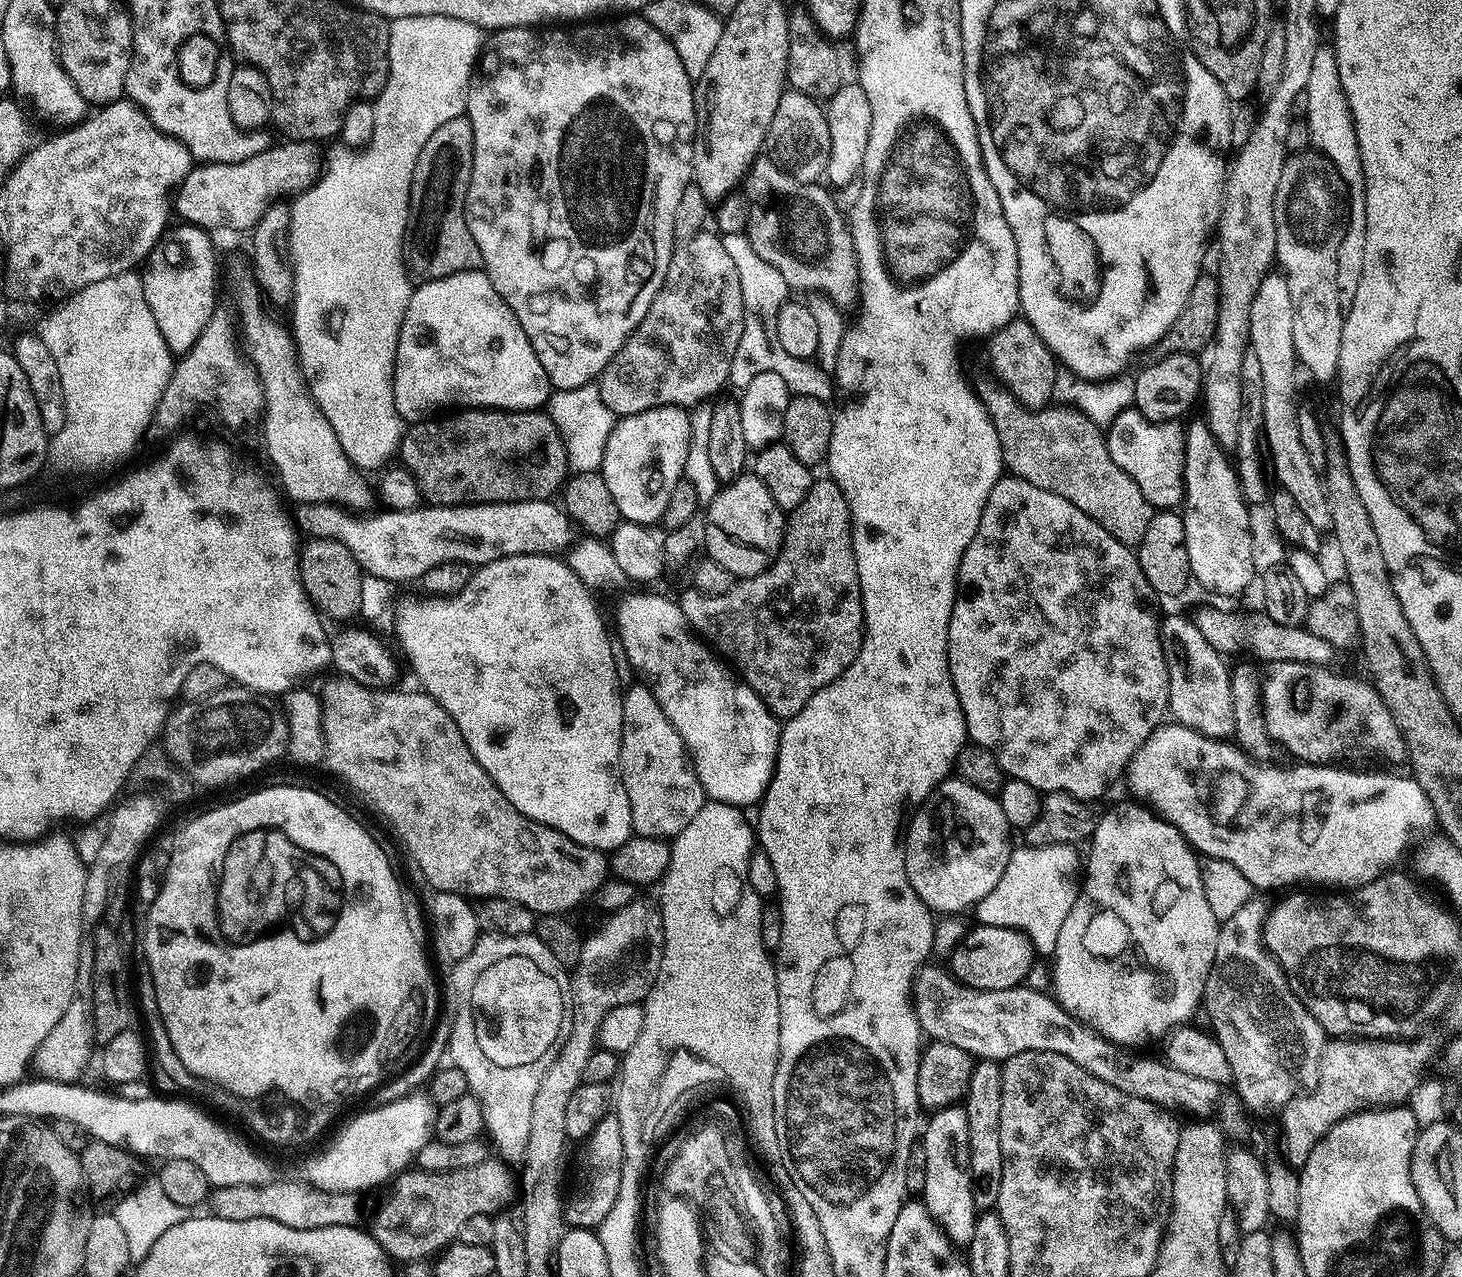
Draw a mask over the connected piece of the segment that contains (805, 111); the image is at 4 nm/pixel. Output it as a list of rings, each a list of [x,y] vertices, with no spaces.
[[[785,90],[782,98],[778,98],[778,110],[774,110],[774,118],[770,118],[766,152],[782,171],[789,172],[796,180],[804,184],[819,181],[826,173],[826,162],[830,158],[830,130],[825,109],[806,94]]]

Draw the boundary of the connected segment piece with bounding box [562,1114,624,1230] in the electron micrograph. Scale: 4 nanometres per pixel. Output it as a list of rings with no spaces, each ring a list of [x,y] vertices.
[[[614,1114],[606,1115],[602,1118],[602,1122],[598,1122],[598,1126],[594,1126],[594,1130],[589,1134],[587,1140],[583,1141],[580,1152],[580,1193],[573,1198],[572,1201],[567,1201],[566,1207],[563,1209],[562,1215],[569,1225],[573,1228],[591,1228],[599,1229],[600,1223],[606,1218],[606,1214],[610,1214],[610,1206],[614,1206],[614,1202],[618,1198],[618,1190],[622,1182],[622,1162],[624,1161],[624,1151],[622,1150],[622,1126],[618,1126],[618,1118]]]

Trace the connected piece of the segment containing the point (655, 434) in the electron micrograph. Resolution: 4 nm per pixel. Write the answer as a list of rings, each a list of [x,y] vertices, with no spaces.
[[[671,404],[622,416],[615,421],[605,442],[599,473],[621,509],[637,508],[645,521],[663,521],[666,502],[670,502],[670,493],[685,475],[688,451],[692,448],[692,420],[688,415],[689,409]]]

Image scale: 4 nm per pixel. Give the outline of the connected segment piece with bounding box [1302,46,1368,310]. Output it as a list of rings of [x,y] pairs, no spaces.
[[[1321,46],[1314,54],[1310,82],[1302,97],[1302,108],[1303,104],[1305,110],[1308,111],[1306,119],[1310,130],[1310,141],[1315,151],[1327,157],[1330,162],[1334,162],[1335,175],[1349,184],[1348,192],[1346,188],[1346,196],[1350,201],[1350,211],[1346,216],[1342,246],[1338,246],[1338,274],[1336,275],[1338,302],[1340,307],[1346,310],[1354,302],[1354,294],[1358,294],[1358,282],[1362,278],[1362,262],[1366,258],[1366,206],[1368,203],[1364,200],[1364,175],[1358,154],[1358,138],[1354,134],[1354,122],[1348,99],[1342,90],[1342,78],[1338,78],[1336,53],[1331,47]]]

